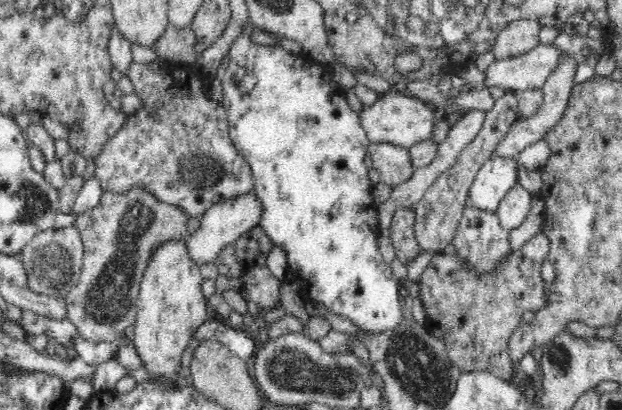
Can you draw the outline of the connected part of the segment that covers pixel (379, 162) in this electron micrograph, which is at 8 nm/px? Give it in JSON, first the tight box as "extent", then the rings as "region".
{"extent":[370,143,414,187],"region":[[[391,143],[370,145],[372,168],[378,170],[380,179],[390,187],[408,181],[414,173],[409,148]]]}

